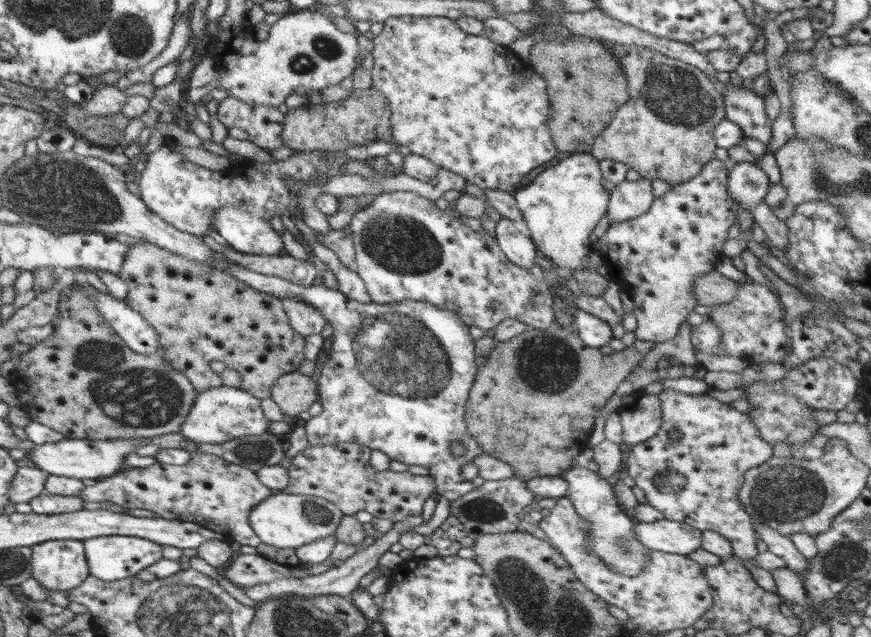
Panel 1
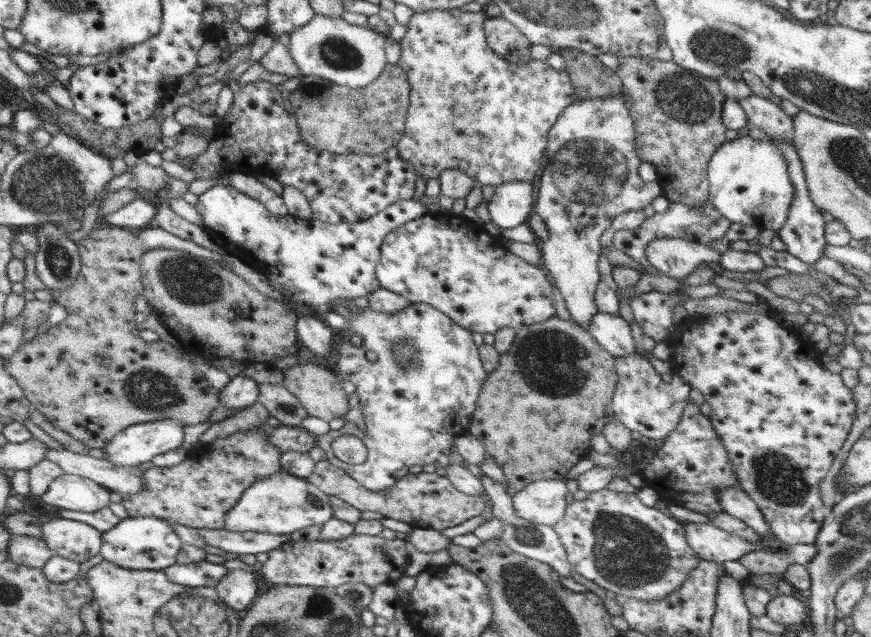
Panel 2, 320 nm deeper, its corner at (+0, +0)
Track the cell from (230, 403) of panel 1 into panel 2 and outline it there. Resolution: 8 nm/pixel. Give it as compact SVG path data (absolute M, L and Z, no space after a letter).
M236 375L219 391L220 405L228 408L246 409L258 400L258 383L246 375Z

